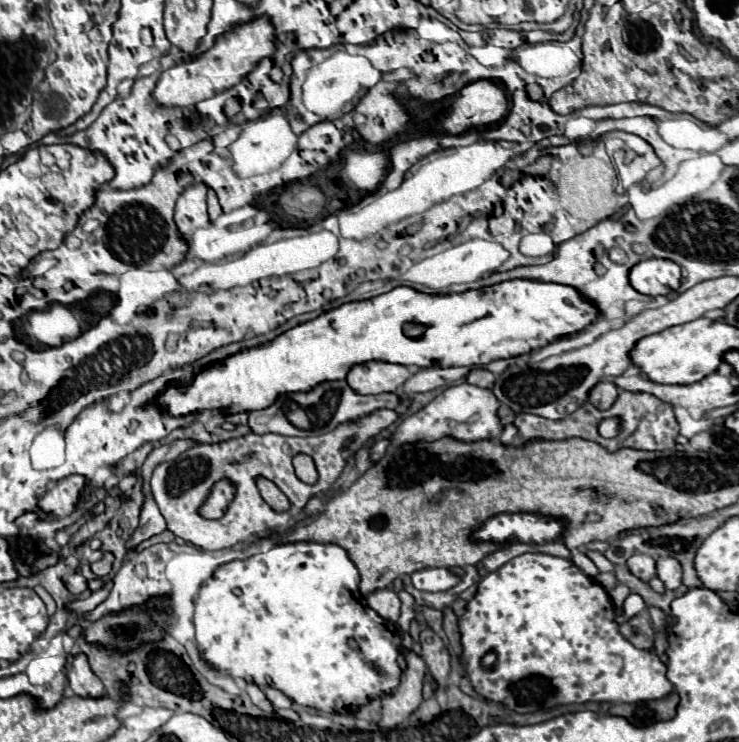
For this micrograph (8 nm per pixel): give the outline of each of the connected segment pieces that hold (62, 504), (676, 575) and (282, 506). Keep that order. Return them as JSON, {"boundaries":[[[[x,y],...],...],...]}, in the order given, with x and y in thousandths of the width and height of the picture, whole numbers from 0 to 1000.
{"boundaries":[[[[91,642],[77,650],[74,658],[69,658],[55,674],[53,682],[58,690],[64,690],[72,698],[93,695],[107,674],[107,663],[115,655],[115,644],[110,642]]],[[[892,752],[889,755],[889,776],[897,782],[900,792],[913,795],[922,787],[922,760],[911,752]]],[[[350,644],[350,647],[348,647],[348,655],[350,655],[350,660],[353,660],[356,674],[359,674],[369,687],[375,690],[391,687],[392,677],[390,671],[369,650],[364,650],[364,647],[359,647],[359,644]]]]}

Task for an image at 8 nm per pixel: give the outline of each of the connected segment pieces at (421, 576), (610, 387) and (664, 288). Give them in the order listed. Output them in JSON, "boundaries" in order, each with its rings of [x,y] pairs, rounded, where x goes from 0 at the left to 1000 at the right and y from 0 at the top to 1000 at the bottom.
{"boundaries":[[[[578,765],[578,768],[559,771],[556,782],[559,782],[559,790],[567,795],[594,798],[601,796],[602,792],[613,792],[622,779],[602,765]]],[[[811,515],[797,528],[797,542],[811,553],[821,553],[832,542],[832,536],[835,536],[835,520],[829,515]]],[[[878,348],[854,361],[851,377],[854,385],[873,399],[903,399],[919,388],[922,364],[908,350]]]]}

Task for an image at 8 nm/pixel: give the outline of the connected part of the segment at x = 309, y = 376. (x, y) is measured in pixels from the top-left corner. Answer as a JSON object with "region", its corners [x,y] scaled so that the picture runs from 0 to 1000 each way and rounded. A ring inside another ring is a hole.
{"region":[[[686,377],[670,385],[659,385],[651,391],[632,391],[624,396],[572,396],[553,385],[532,388],[524,396],[491,404],[491,407],[472,407],[453,418],[437,420],[432,429],[405,437],[369,461],[329,472],[294,488],[277,499],[272,499],[261,518],[256,520],[231,520],[218,536],[218,547],[226,558],[250,561],[258,555],[272,555],[280,550],[299,550],[307,558],[318,555],[340,555],[367,547],[378,531],[388,528],[413,528],[440,512],[464,512],[467,504],[491,488],[518,485],[545,493],[567,493],[575,496],[581,488],[589,488],[597,496],[605,493],[656,493],[675,482],[694,482],[713,477],[719,472],[735,469],[748,458],[781,450],[811,431],[808,412],[794,404],[783,391],[748,383],[748,380],[729,380],[729,377]],[[545,437],[570,437],[575,447],[567,456],[556,456],[545,447]]]}

